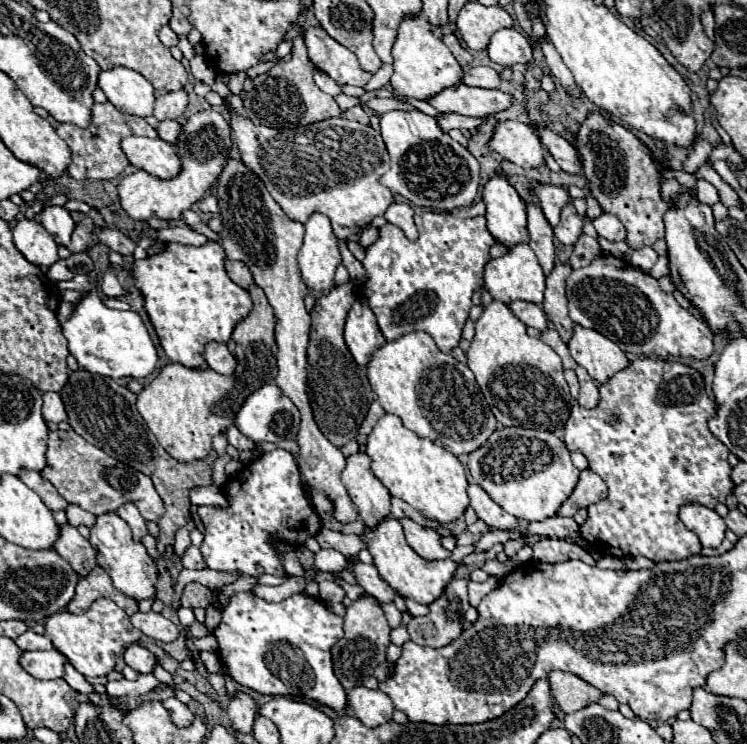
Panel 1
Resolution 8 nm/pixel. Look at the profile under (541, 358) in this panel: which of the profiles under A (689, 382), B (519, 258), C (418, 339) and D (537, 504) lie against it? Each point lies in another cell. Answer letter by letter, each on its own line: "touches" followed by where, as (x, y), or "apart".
A: touches (568, 418)
B: touches (501, 301)
C: touches (482, 393)
D: touches (525, 427)

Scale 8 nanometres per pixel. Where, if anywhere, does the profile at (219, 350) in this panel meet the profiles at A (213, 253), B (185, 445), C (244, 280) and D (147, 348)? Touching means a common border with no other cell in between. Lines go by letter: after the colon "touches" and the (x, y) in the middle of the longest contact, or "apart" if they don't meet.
A: touches (204, 350)
B: touches (227, 374)
C: apart
D: apart

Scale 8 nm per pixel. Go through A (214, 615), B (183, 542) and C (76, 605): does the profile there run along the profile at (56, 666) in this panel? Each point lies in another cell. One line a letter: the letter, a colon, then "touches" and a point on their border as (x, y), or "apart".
A: apart
B: apart
C: apart

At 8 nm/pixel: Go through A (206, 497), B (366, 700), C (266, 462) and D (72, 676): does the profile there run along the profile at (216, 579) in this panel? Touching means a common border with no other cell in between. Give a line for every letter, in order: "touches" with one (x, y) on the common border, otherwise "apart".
A: apart
B: apart
C: touches (223, 571)
D: apart

